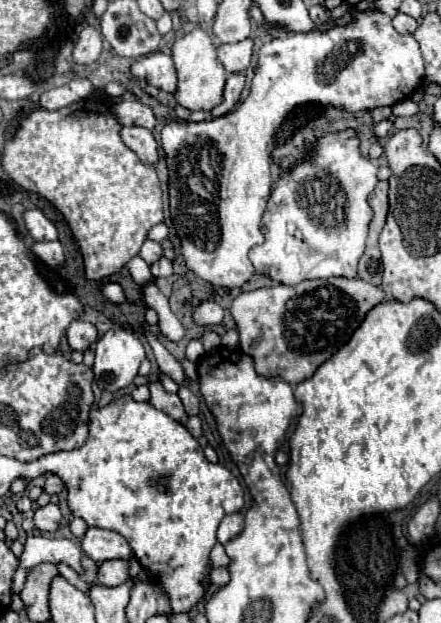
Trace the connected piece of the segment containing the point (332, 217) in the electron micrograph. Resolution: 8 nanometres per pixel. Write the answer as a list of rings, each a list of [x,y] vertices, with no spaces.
[[[347,128],[347,130],[329,132],[321,136],[313,146],[309,146],[309,156],[305,160],[295,162],[289,172],[281,174],[281,178],[277,180],[271,192],[271,198],[267,202],[267,210],[261,222],[265,242],[255,246],[249,252],[255,272],[269,274],[271,280],[287,284],[287,286],[295,286],[303,280],[331,278],[331,276],[355,278],[357,262],[365,250],[367,226],[373,216],[373,210],[367,204],[367,198],[373,192],[377,182],[379,182],[377,166],[361,154],[357,130]]]

